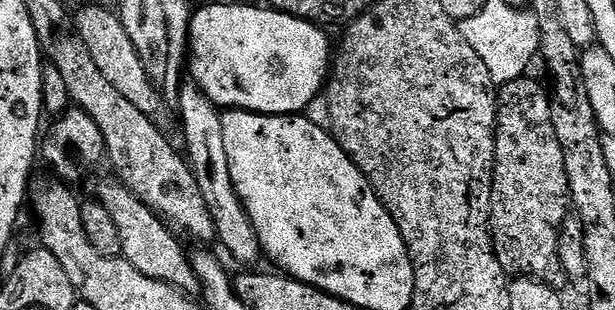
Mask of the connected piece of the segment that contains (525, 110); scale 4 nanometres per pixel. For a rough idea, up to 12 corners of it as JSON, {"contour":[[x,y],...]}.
{"contour":[[527,99],[498,104],[492,247],[561,291],[569,215],[557,139]]}

